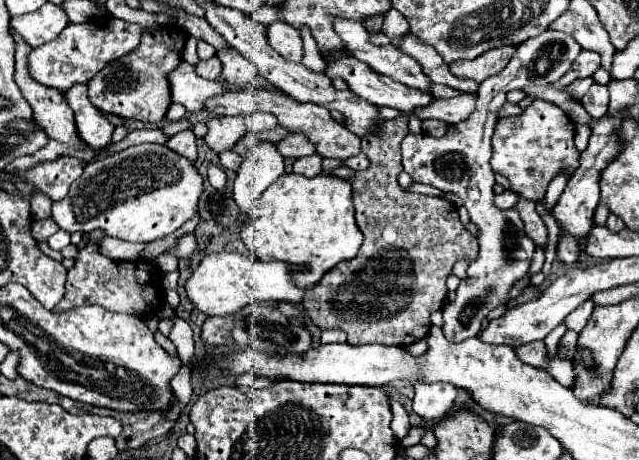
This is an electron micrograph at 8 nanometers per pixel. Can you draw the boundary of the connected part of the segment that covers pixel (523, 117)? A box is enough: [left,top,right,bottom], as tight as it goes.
[491,101,581,201]

